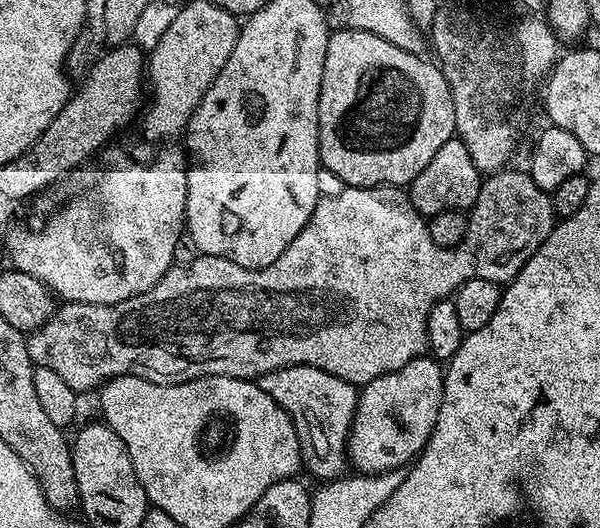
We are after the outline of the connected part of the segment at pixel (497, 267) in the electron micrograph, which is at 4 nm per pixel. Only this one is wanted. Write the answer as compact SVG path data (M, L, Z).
M503 170L487 175L482 182L482 189L478 195L478 200L473 208L469 209L468 219L470 225L466 231L466 236L461 244L454 248L441 248L432 242L432 234L427 221L414 209L409 195L398 186L379 186L376 188L351 188L343 187L343 192L334 192L331 196L323 195L318 204L312 210L304 230L288 242L288 250L272 262L272 266L263 268L245 268L236 266L236 262L225 260L219 256L195 255L195 260L191 264L175 263L146 292L139 296L133 296L127 300L118 300L114 304L83 304L81 302L66 302L55 311L54 316L44 322L35 332L26 336L26 345L30 361L35 368L47 368L53 370L63 382L68 382L72 390L79 394L85 394L89 388L101 389L107 380L115 380L118 376L135 376L151 380L157 384L183 384L189 380L199 380L202 376L231 376L234 380L254 380L257 377L268 374L283 366L296 366L297 364L307 364L317 366L328 374L336 374L336 378L344 378L348 383L361 386L388 374L392 370L400 370L408 362L412 362L418 356L427 351L426 323L428 314L432 310L435 300L445 300L453 297L465 280L472 278L484 278L492 280L499 286L505 286L513 280L514 275L526 265L526 260L532 258L536 250L552 234L556 223L556 213L551 193L545 192L536 182L532 182L529 171L510 172Z

